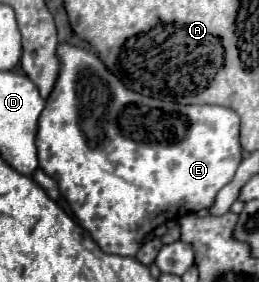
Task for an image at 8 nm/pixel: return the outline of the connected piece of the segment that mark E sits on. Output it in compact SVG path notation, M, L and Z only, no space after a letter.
M59 44L57 46L57 58L59 58L59 76L55 80L53 92L47 98L47 104L39 116L37 124L37 136L35 136L35 146L37 146L37 158L39 158L39 168L51 176L59 184L61 196L67 200L71 212L77 216L79 226L91 234L91 238L97 242L97 246L103 252L111 254L121 254L121 256L135 256L139 250L139 242L143 236L153 232L159 224L169 222L173 218L181 218L193 212L199 212L203 208L209 208L215 202L217 192L231 182L235 176L237 166L241 164L241 144L239 144L239 116L231 108L223 106L183 106L177 102L165 102L157 98L149 98L143 94L137 94L129 90L99 58L95 50L89 48L79 48L71 44Z

